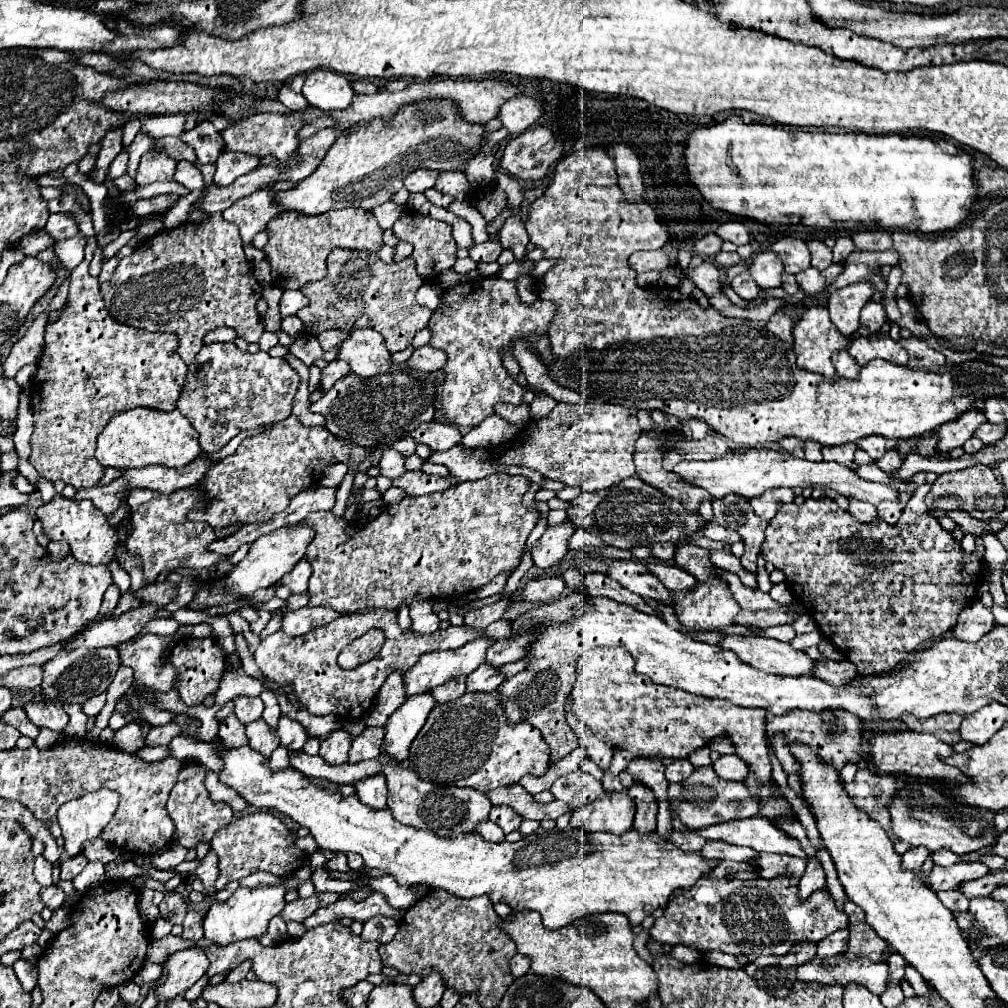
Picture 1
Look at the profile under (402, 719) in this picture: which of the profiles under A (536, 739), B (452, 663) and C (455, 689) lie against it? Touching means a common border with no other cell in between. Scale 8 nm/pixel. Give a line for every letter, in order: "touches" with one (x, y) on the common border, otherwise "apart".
A: touches (417, 734)
B: touches (418, 693)
C: touches (432, 698)

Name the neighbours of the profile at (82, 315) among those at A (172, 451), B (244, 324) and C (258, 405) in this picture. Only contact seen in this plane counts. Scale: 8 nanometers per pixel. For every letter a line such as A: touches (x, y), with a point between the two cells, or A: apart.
A: touches (117, 413)
B: touches (141, 327)
C: touches (183, 387)

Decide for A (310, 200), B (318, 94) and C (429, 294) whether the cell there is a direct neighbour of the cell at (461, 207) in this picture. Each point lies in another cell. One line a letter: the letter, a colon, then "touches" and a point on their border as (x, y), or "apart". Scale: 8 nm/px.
A: touches (452, 170)
B: apart
C: apart

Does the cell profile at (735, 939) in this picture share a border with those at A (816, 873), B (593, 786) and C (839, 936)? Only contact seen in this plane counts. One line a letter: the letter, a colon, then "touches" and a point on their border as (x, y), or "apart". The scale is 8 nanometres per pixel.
A: touches (809, 894)
B: apart
C: touches (831, 933)

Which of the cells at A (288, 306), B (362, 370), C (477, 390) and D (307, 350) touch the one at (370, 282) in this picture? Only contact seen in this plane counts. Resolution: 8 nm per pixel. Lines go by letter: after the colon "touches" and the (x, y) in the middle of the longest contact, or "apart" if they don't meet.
A: touches (307, 299)
B: touches (383, 339)
C: touches (429, 319)
D: touches (310, 334)

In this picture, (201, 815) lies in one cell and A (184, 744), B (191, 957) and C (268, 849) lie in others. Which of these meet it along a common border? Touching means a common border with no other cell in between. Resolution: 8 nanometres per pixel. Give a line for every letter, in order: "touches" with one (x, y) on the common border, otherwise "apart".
A: touches (197, 762)
B: apart
C: touches (219, 829)

